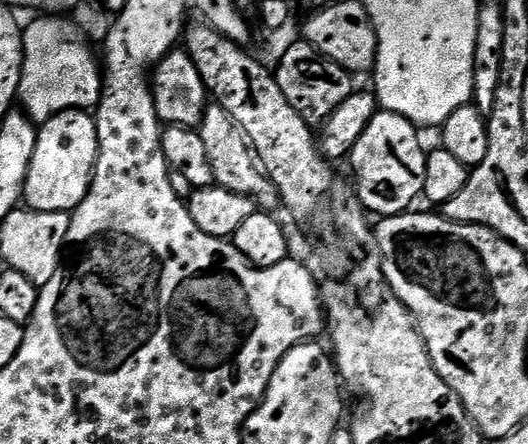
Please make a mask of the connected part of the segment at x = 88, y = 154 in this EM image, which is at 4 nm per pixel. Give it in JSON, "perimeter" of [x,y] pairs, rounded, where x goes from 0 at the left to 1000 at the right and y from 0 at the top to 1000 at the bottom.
{"perimeter":[[[170,250],[106,255],[106,264],[72,286],[68,345],[61,345],[61,372],[42,428],[47,464],[61,475],[138,480],[167,435],[184,360],[180,261]]]}

